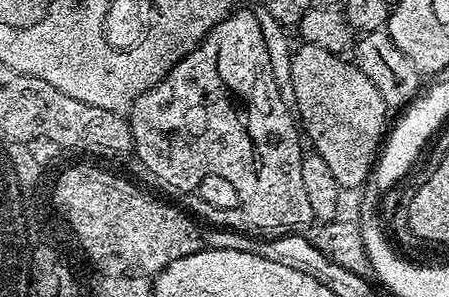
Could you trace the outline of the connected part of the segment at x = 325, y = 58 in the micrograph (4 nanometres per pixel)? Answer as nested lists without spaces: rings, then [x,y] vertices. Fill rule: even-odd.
[[[312,43],[294,48],[291,72],[295,94],[293,103],[306,138],[307,135],[311,138],[313,151],[329,165],[340,188],[362,188],[385,135],[383,122],[389,108],[381,93],[373,89],[373,81],[357,70],[354,62],[347,60],[346,63],[336,52],[326,51]]]

